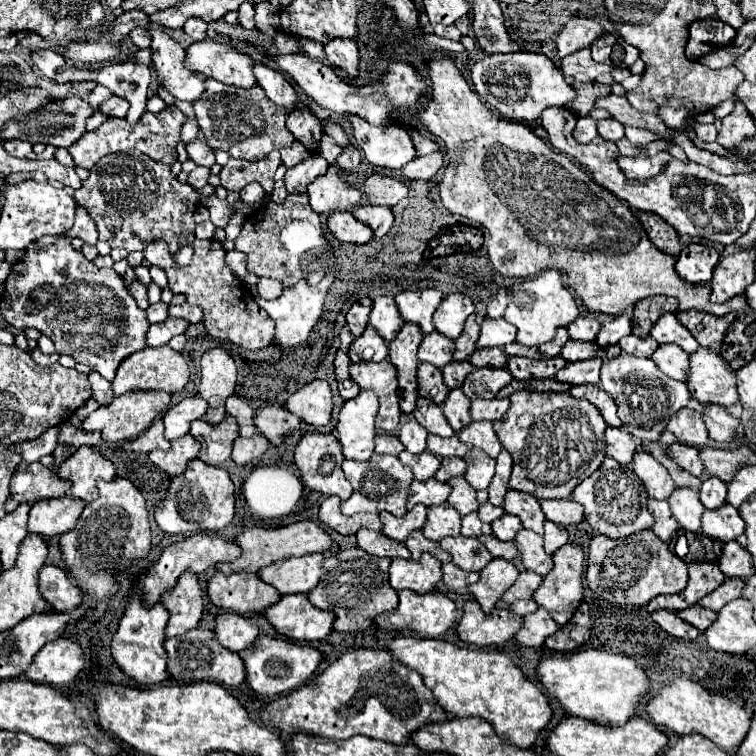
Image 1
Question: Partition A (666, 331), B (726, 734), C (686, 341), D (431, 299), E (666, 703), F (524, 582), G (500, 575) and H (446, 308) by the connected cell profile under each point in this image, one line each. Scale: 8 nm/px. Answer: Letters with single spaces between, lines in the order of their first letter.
A C
B E
D
F
G
H

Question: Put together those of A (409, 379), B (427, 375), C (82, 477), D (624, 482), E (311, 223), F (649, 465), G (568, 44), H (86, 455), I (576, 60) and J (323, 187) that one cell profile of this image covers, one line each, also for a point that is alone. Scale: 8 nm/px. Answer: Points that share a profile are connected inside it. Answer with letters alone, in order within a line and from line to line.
A
B
C H
D
E
F
G
I
J

